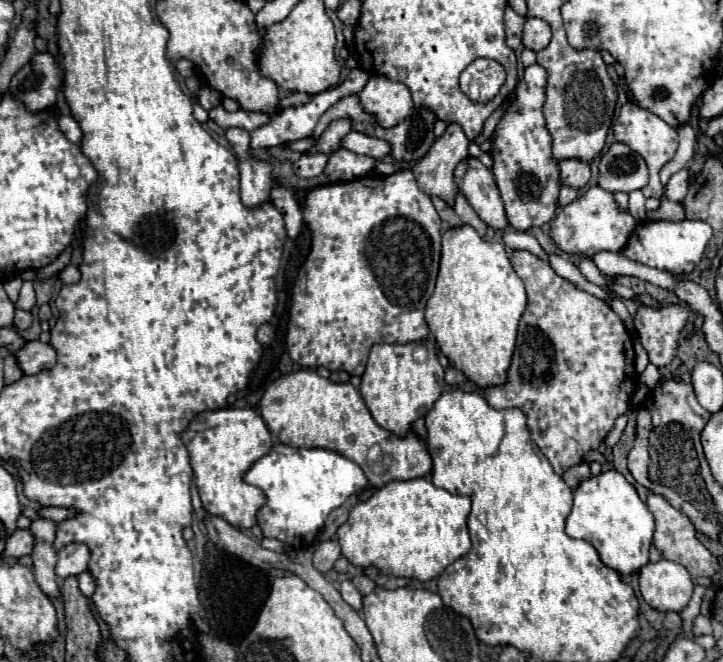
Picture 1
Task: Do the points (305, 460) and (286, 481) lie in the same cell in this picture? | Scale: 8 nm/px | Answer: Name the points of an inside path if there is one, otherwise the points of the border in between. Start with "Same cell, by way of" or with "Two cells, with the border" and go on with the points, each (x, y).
Same cell, by way of (298, 476)

